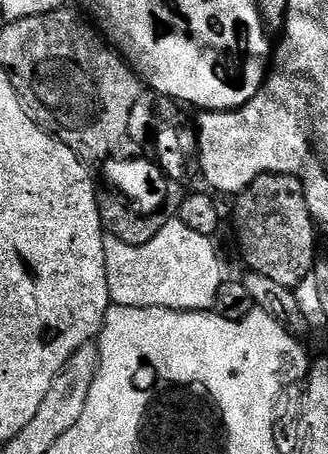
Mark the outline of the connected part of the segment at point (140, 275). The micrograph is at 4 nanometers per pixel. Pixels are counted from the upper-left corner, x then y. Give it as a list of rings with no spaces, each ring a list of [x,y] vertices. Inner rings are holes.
[[[179,219],[165,220],[162,231],[150,239],[145,245],[127,245],[116,237],[105,236],[106,279],[108,290],[112,296],[111,304],[126,307],[162,307],[163,309],[178,309],[182,313],[199,313],[208,311],[215,306],[218,287],[226,279],[226,273],[220,266],[220,253],[211,236],[198,231],[190,231],[186,223]]]

